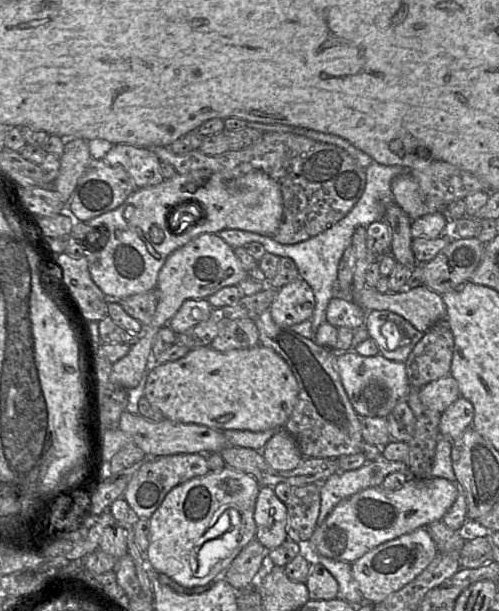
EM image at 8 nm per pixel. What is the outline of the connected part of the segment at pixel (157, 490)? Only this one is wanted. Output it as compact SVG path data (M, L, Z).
M175 454L148 459L128 483L123 498L139 519L150 519L167 493L186 481L209 472L205 454Z

